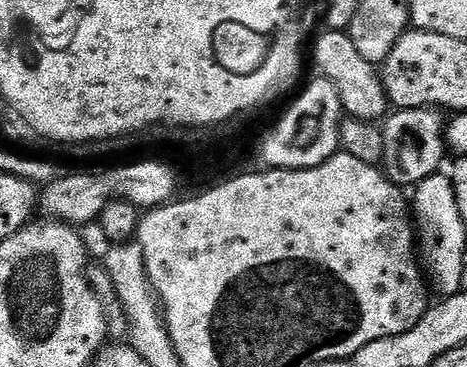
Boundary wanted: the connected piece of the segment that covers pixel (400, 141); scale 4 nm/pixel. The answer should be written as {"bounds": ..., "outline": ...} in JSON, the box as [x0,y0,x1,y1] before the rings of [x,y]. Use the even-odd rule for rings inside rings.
{"bounds":[383,107,446,185],"outline":[[[434,107],[418,109],[396,109],[383,120],[384,162],[383,170],[389,179],[397,185],[415,185],[426,177],[441,170],[440,162],[446,156],[445,112]]]}

